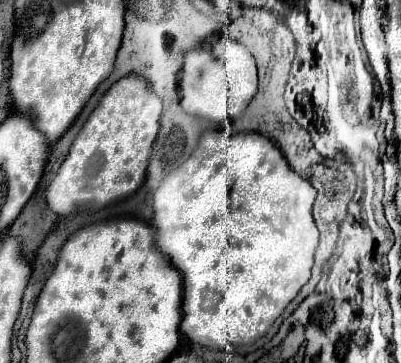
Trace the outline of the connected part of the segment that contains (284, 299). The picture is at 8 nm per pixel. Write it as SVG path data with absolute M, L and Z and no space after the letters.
M209 131L201 137L199 147L191 153L191 157L179 165L175 171L171 171L159 185L159 189L153 195L153 225L155 225L155 243L159 251L173 263L175 269L183 273L183 321L181 331L193 341L203 347L223 347L227 343L241 345L241 343L253 343L259 337L267 333L267 329L275 323L275 319L285 311L285 307L295 299L299 289L309 281L311 267L313 267L313 255L317 249L319 233L311 215L311 207L315 203L315 187L311 181L299 177L291 167L287 165L283 153L265 137L259 133L237 133L237 135L221 135L219 131Z

